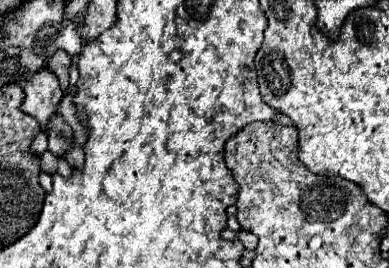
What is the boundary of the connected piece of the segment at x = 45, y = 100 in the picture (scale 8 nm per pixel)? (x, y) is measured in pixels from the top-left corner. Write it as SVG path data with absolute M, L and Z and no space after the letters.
M42 68L26 76L24 94L26 98L22 102L22 110L34 116L40 124L46 124L46 120L56 112L58 102L64 96L58 78L48 68Z

